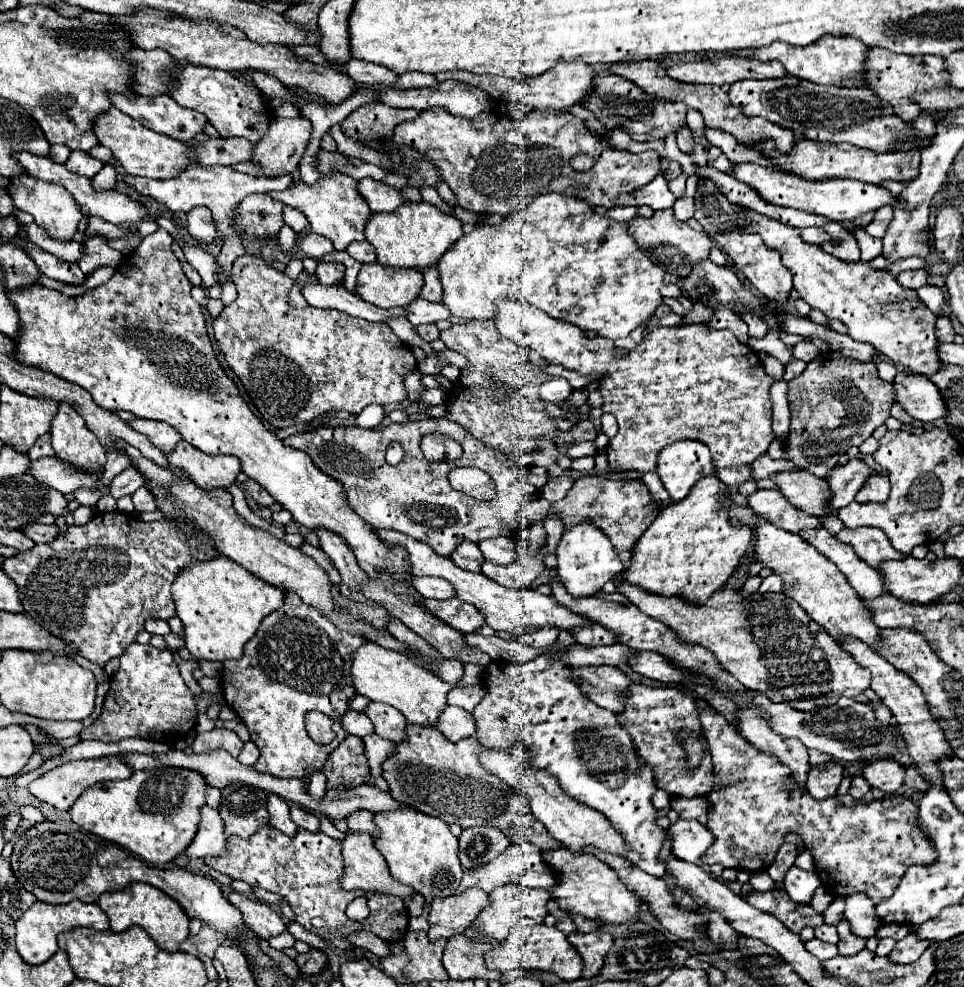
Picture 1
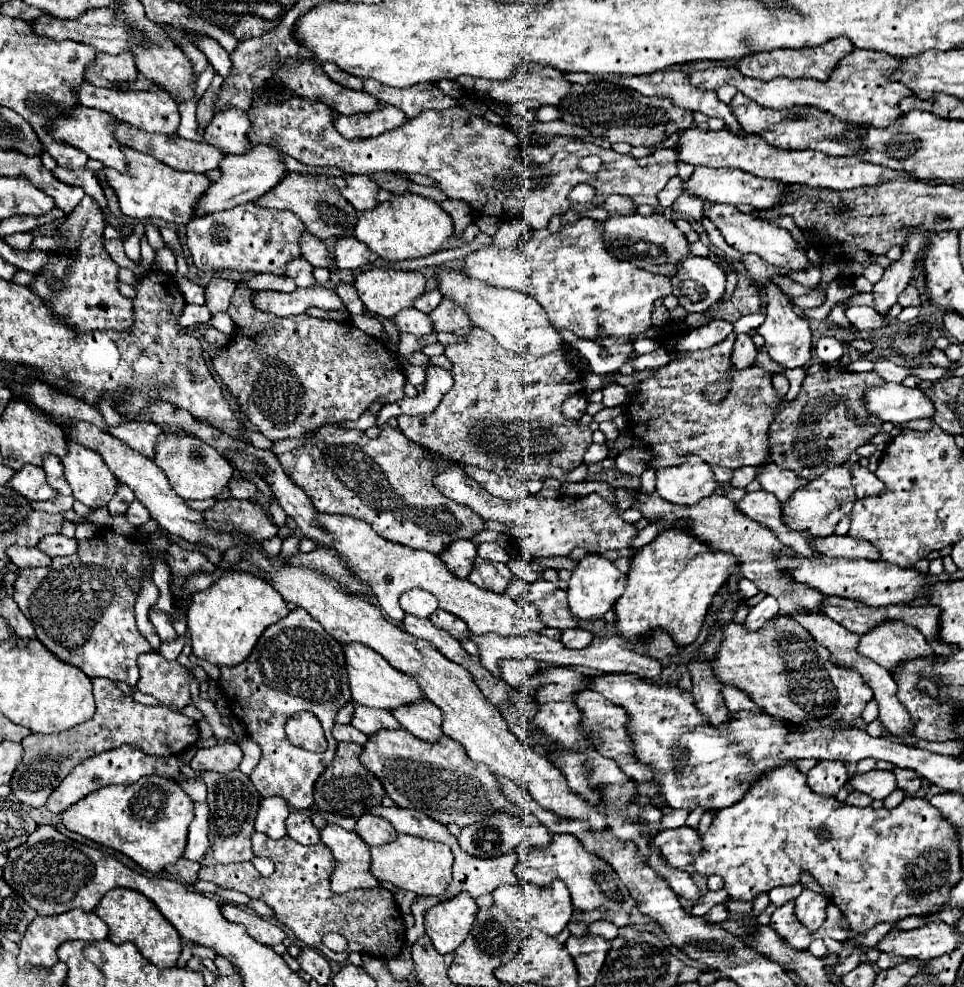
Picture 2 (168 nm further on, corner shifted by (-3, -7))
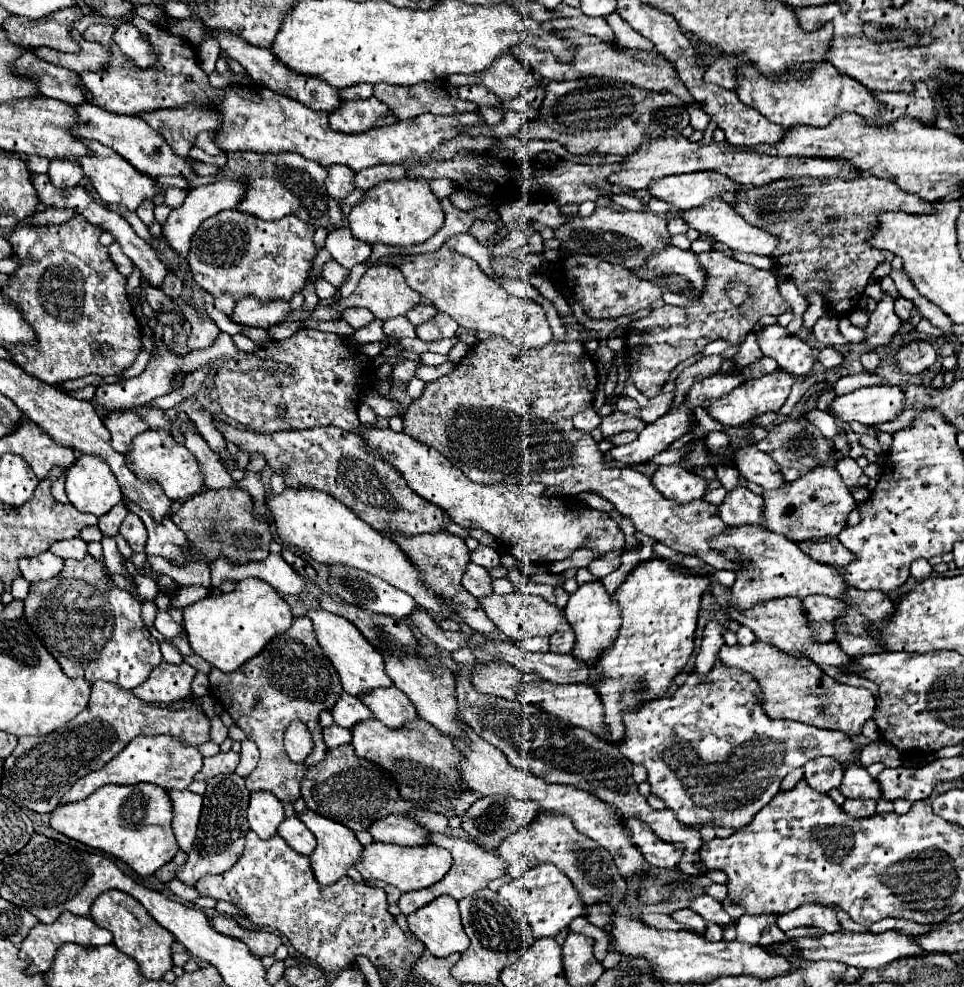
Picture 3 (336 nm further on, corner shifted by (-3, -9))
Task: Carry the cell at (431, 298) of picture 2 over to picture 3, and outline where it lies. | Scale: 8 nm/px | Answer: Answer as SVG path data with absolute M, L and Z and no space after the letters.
M418 304L416 308L412 308L412 310L406 314L406 318L408 318L412 324L418 326L418 324L430 320L436 312L438 312L438 310L436 310L432 304Z

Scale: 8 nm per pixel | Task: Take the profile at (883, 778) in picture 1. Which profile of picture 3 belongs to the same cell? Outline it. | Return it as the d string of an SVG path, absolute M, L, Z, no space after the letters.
M852 762L846 772L844 772L844 780L838 788L846 798L882 798L880 792L880 784L876 784L876 780L872 780L872 776L866 772L864 766Z

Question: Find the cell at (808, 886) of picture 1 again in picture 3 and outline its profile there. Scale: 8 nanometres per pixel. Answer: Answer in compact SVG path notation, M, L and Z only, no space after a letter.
M802 904L800 908L796 908L784 916L778 916L776 924L784 932L798 928L798 926L808 926L808 928L816 926L824 932L838 932L840 930L840 922L834 914L834 910L824 904Z

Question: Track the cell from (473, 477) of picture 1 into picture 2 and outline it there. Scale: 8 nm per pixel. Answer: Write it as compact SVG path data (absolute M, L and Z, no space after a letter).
M448 460L448 466L434 476L434 486L450 500L468 506L484 520L502 522L510 536L514 536L530 556L534 558L550 558L550 556L568 556L574 548L586 548L590 554L600 554L608 560L616 560L622 556L632 556L632 540L638 534L634 524L628 524L620 518L620 512L628 510L628 502L632 502L632 492L618 488L616 504L608 504L598 494L588 494L584 498L536 498L534 494L526 494L514 502L502 500L486 492L474 478L470 478L458 464Z

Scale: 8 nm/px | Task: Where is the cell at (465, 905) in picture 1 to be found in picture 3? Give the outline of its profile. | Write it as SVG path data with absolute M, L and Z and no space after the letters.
M440 896L432 900L428 906L422 906L414 914L408 916L408 926L416 934L416 938L432 952L432 956L450 956L452 952L464 952L470 944L464 928L462 928L462 918L460 918L460 908L458 902L452 896Z

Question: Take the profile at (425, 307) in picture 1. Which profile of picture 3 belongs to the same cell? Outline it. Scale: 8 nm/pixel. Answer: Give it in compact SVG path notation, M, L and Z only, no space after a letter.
M396 316L384 322L384 334L390 338L416 338L416 326L406 316Z

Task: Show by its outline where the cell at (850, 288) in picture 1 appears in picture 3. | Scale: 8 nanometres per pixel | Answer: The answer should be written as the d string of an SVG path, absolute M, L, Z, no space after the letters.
M716 198L716 200L708 200L698 208L690 208L682 214L682 218L690 224L690 228L698 230L698 232L706 232L710 236L714 236L716 242L726 244L730 250L738 250L738 252L746 252L746 254L760 254L760 256L770 256L778 244L776 236L772 236L770 232L764 232L762 228L750 226L742 216L738 216L734 212L734 208L730 208L724 200Z

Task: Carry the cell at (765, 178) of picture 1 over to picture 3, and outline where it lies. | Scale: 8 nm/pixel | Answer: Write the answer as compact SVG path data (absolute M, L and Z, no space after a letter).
M692 172L656 180L648 190L652 196L666 200L678 210L690 210L704 204L704 200L720 198L724 192L738 192L740 184L734 184L734 180L718 172Z

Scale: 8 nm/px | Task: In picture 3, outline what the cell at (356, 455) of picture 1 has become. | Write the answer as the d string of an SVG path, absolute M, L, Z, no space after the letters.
M216 422L216 426L228 442L250 454L264 454L274 472L284 472L286 486L294 490L322 490L334 496L380 534L438 534L452 522L452 518L442 508L436 508L436 504L412 492L412 488L408 488L406 480L392 464L388 464L382 456L370 454L366 450L364 438L356 432L344 432L342 428L326 426L276 434L256 434L250 430L232 428L224 422Z

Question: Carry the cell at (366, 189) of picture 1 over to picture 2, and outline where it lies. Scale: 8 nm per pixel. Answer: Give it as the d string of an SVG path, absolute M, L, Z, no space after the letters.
M346 174L344 180L346 180L346 188L342 188L340 194L342 194L348 202L352 202L352 206L354 206L356 210L360 210L360 212L362 212L362 210L370 210L370 208L374 208L374 206L378 204L376 192L380 190L380 186L378 186L374 180L370 180L370 178L364 176L364 174L360 174L360 176Z

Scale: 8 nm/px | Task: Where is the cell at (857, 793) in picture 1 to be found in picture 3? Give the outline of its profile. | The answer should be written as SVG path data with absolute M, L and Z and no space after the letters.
M846 800L842 808L852 818L864 818L864 816L872 816L876 812L876 800Z

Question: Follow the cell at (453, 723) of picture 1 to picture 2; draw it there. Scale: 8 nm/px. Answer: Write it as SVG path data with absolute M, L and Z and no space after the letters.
M410 702L390 710L390 714L416 738L434 742L442 736L442 714L432 702Z

